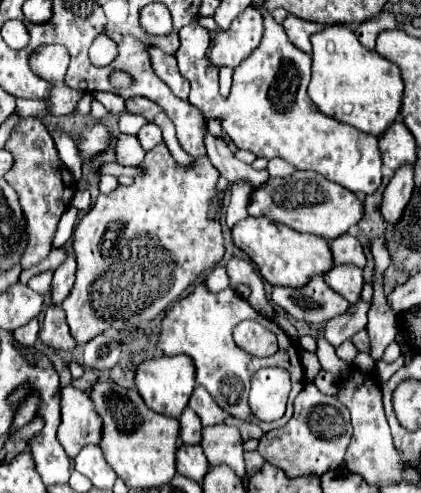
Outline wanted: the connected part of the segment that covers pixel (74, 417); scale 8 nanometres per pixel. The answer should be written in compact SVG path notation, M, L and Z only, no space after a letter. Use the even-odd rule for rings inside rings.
M62 387L62 423L58 439L70 459L74 459L84 445L98 445L102 433L102 421L96 413L88 393L72 387Z

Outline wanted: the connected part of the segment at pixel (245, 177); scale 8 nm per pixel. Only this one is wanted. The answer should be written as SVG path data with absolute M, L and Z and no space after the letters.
M206 133L206 149L208 149L208 159L212 161L212 165L220 171L220 175L230 185L234 185L236 181L246 181L246 183L250 183L252 189L258 189L270 177L266 169L258 173L250 165L246 165L240 159L236 159L234 153L228 149L224 139L216 139L216 137Z

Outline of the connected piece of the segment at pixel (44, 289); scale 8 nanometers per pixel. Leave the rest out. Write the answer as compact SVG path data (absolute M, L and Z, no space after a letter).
M51 270L47 271L47 272L43 272L39 275L33 277L28 282L28 286L32 290L34 290L42 295L45 295L48 292L50 292L53 274L54 274L54 271L51 271Z

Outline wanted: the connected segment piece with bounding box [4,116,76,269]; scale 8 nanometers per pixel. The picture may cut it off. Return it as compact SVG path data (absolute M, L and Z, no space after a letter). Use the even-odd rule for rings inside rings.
M35 116L21 119L20 123L12 129L10 139L6 141L6 149L12 153L14 165L4 175L4 179L8 181L8 185L12 185L16 189L16 193L20 197L20 205L24 209L26 223L30 227L28 233L32 237L28 249L24 251L22 269L30 269L32 265L38 265L42 259L48 257L60 215L66 211L66 207L70 205L74 191L76 191L76 181L74 181L72 173L58 159L50 133L46 131L42 121L34 127L35 119ZM26 125L30 125L30 127L26 127Z

